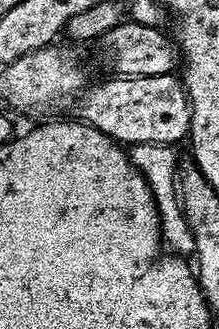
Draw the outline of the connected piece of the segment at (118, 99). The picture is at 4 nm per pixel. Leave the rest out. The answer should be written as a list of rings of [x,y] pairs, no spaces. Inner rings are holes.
[[[174,73],[124,77],[110,75],[99,85],[91,84],[77,98],[77,120],[91,125],[126,147],[144,143],[177,146],[190,132],[190,100],[186,87]]]

